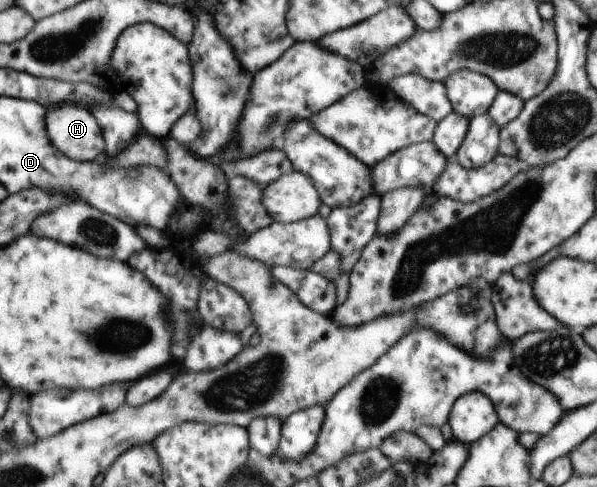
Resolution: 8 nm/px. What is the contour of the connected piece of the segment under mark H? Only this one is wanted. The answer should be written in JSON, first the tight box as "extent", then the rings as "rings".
{"extent":[46,104,107,161],"rings":[[[63,104],[46,114],[51,143],[57,143],[67,157],[91,161],[101,157],[107,149],[105,131],[89,107]]]}

